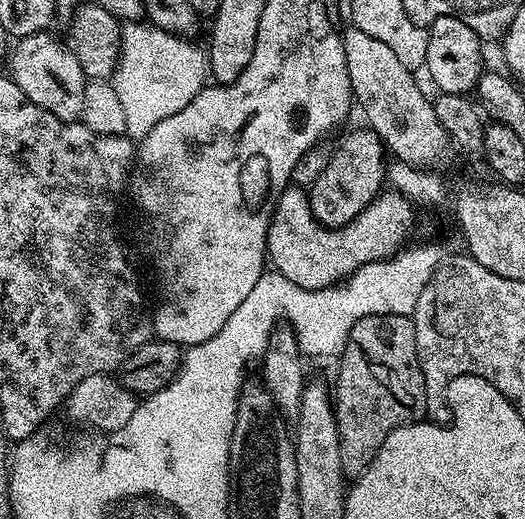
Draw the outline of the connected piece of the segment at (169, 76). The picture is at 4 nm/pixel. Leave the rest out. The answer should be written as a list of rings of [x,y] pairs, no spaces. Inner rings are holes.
[[[145,21],[126,23],[122,26],[121,56],[117,68],[113,70],[111,82],[115,94],[123,104],[123,117],[127,121],[125,130],[130,136],[144,137],[148,131],[155,129],[155,125],[159,125],[159,121],[179,113],[179,109],[186,107],[201,92],[207,79],[207,55],[193,42],[192,38],[172,35]]]

